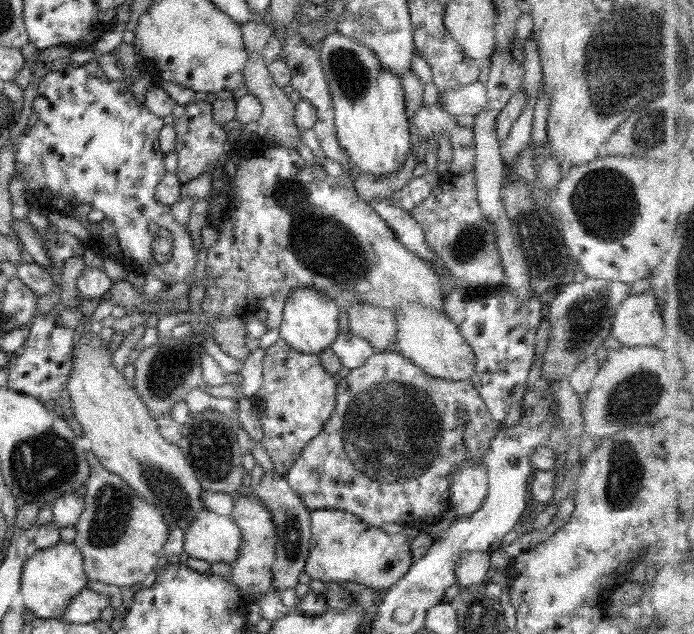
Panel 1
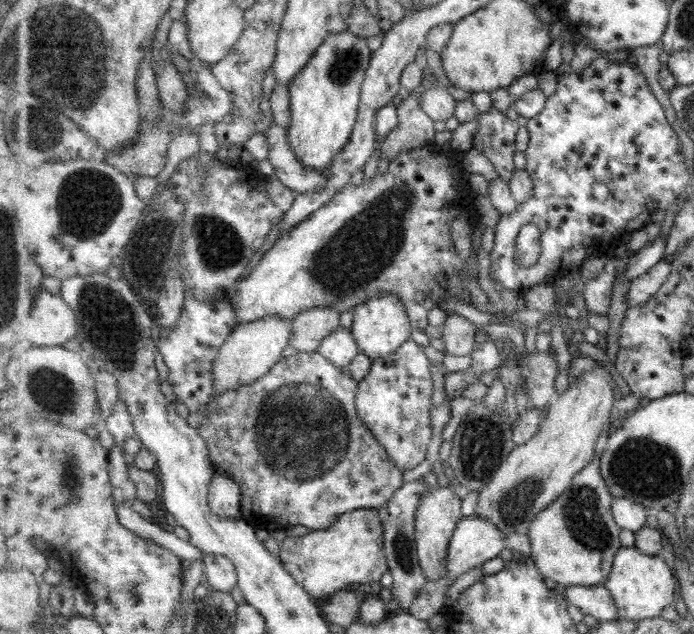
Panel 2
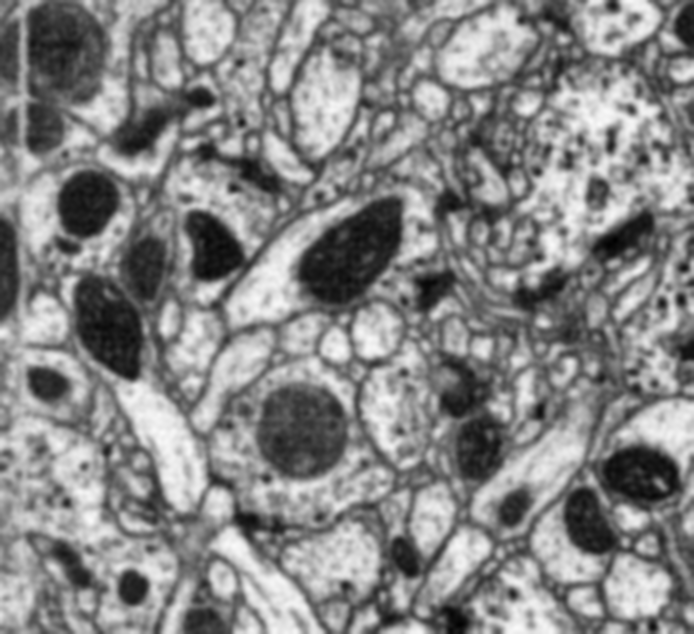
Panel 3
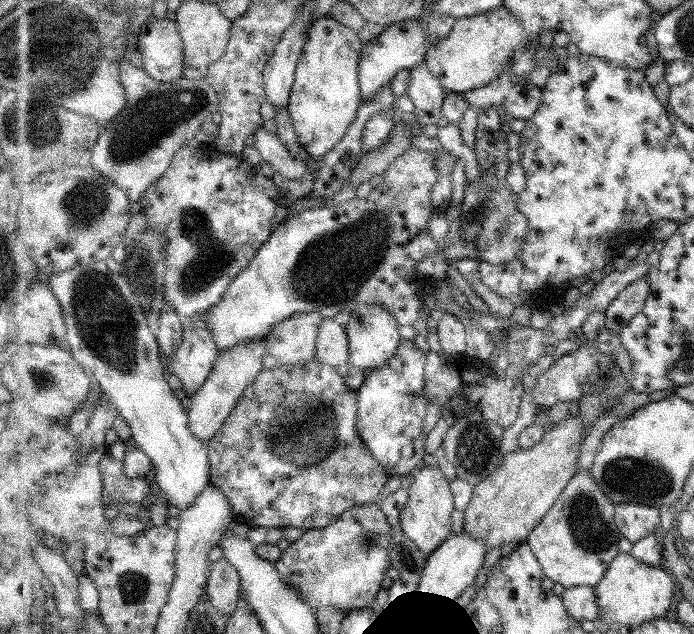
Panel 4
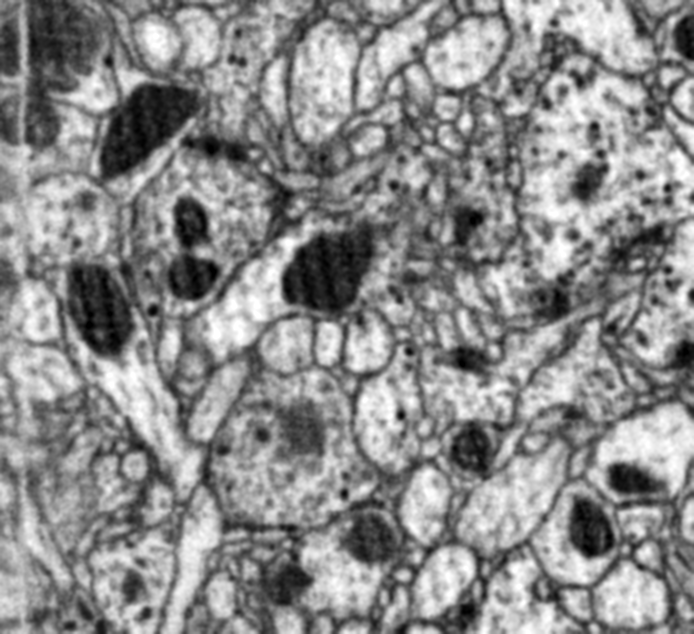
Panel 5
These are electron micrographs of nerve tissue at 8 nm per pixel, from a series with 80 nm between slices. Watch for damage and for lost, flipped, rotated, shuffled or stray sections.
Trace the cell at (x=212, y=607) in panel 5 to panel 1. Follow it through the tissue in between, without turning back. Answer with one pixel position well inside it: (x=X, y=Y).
(x=470, y=570)

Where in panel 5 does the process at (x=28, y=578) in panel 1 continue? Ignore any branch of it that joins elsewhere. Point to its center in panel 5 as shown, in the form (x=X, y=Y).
(x=631, y=598)

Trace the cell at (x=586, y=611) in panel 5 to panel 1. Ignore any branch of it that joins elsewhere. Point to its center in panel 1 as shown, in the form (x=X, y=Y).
(x=86, y=606)

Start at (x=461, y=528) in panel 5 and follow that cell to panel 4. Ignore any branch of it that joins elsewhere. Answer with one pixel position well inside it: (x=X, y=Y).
(x=504, y=510)

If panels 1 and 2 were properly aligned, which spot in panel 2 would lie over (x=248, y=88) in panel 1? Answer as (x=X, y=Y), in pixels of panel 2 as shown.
(x=445, y=88)

